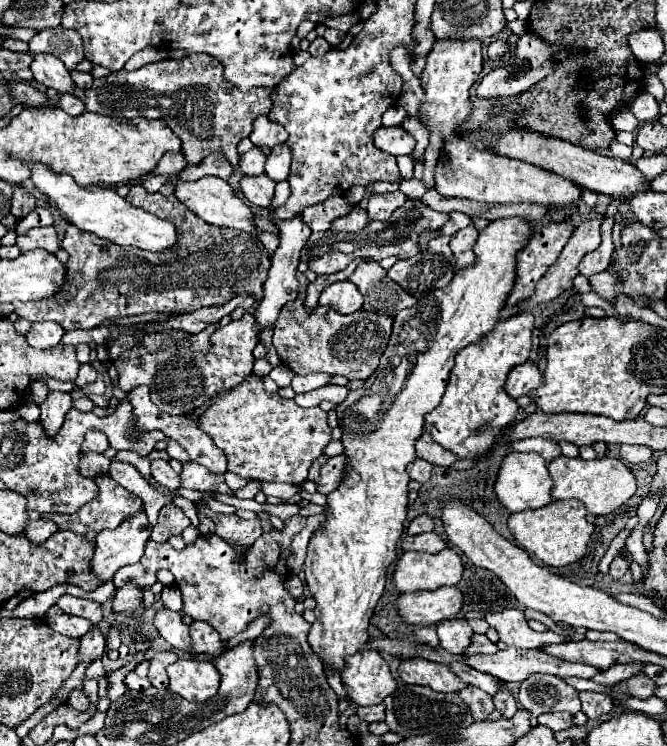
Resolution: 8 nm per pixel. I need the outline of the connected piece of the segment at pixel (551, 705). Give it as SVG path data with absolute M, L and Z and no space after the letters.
M534 673L522 681L518 701L532 715L532 719L548 711L568 711L572 715L580 711L578 691L554 675Z

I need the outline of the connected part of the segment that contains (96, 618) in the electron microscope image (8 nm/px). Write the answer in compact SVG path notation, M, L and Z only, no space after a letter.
M62 595L62 599L56 605L60 605L60 609L64 609L64 613L84 617L94 625L100 623L100 619L102 619L102 607L100 607L100 603L96 603L92 599L80 599L80 597L72 597L72 595Z

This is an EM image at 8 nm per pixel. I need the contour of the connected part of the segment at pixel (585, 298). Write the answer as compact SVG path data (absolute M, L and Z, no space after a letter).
M589 292L586 294L582 294L582 302L584 303L584 305L586 307L599 307L602 308L604 311L606 311L606 316L607 317L617 317L620 318L623 321L629 321L632 320L631 318L628 317L621 317L612 307L611 305L604 301L603 299L601 299L598 295L596 295L596 293L594 292Z

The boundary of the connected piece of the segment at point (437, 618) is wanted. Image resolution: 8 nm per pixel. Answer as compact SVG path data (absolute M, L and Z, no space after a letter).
M440 587L436 591L414 591L398 599L398 613L406 623L412 625L436 625L444 619L454 619L462 609L464 595L458 587Z

